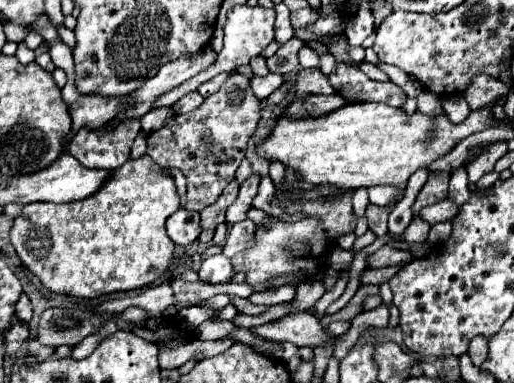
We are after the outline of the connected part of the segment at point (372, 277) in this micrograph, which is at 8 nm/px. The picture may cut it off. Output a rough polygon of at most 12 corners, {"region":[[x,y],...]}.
{"region":[[365,268],[359,276],[359,284],[387,282],[397,268]]}

